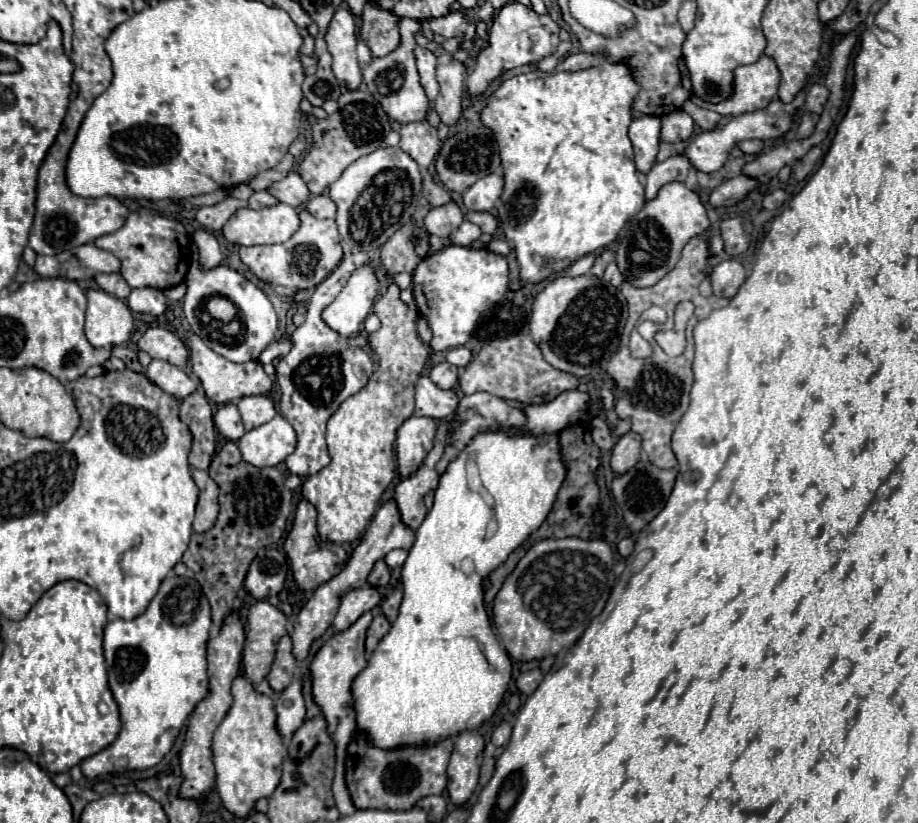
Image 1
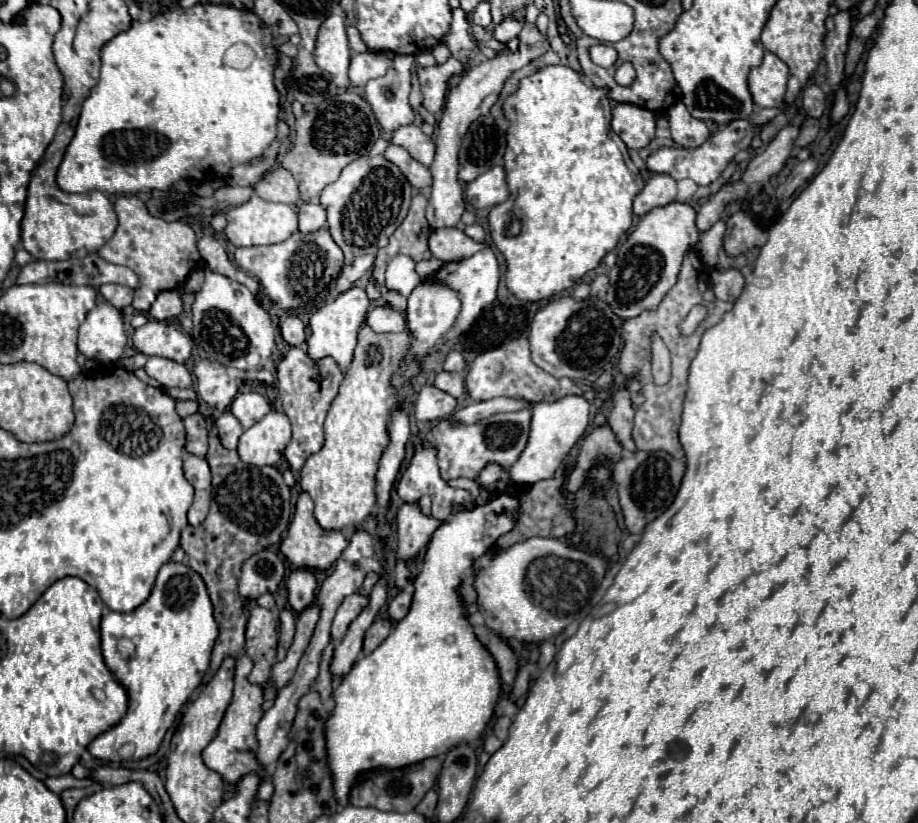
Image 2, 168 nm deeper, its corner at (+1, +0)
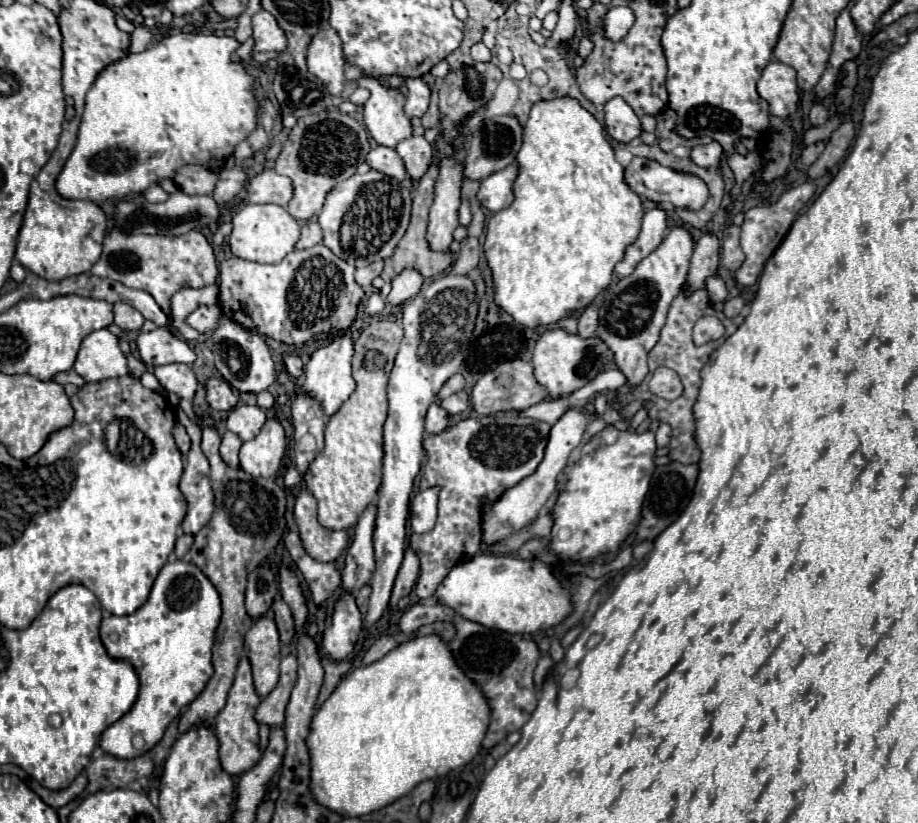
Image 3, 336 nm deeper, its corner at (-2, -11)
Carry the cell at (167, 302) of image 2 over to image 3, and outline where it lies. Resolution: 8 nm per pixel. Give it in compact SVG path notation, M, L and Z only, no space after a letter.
M204 286L204 288L182 288L172 296L172 328L178 332L180 338L194 342L198 332L194 332L186 324L186 316L192 314L200 306L210 306L218 302L218 286Z

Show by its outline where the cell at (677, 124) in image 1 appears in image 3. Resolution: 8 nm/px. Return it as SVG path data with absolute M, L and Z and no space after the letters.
M718 142L694 146L692 150L692 160L700 168L720 168L720 158L722 158L722 146Z

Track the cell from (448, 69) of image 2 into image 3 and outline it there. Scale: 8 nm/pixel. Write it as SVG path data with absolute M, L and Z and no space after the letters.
M406 78L406 104L404 114L408 118L422 116L428 110L430 88L422 78Z

